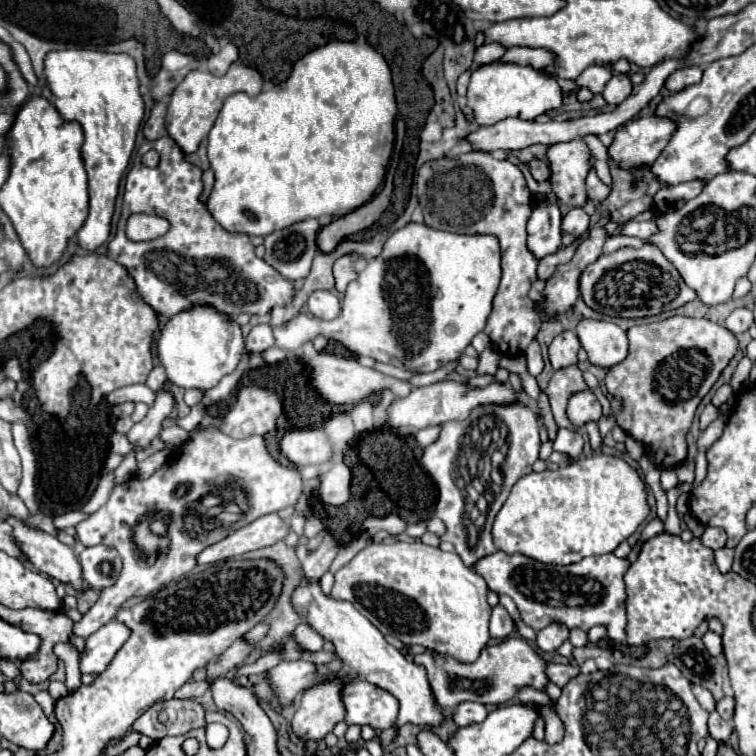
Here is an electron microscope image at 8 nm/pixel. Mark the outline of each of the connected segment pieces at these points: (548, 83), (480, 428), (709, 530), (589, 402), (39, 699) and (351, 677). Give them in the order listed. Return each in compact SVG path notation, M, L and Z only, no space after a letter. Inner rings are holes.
M490 63L476 69L468 85L468 105L474 109L478 125L494 125L498 119L518 117L534 119L548 109L558 109L562 105L564 91L558 87L556 79L544 71L536 71L528 65L502 65Z
M522 399L502 405L482 405L462 421L442 423L438 439L424 447L420 465L438 487L434 515L446 525L442 539L454 545L466 567L474 567L476 561L496 551L490 527L514 483L532 471L540 455L542 441L538 427L538 417ZM486 463L490 463L490 477L482 475Z
M706 527L706 529L704 529L704 535L702 535L700 539L702 539L702 545L710 547L712 551L716 551L716 549L724 547L724 543L726 543L726 533L724 533L722 529L718 529L718 527Z
M586 389L586 391L578 391L578 393L570 395L566 413L574 425L584 427L584 423L598 421L602 417L602 407L600 407L598 399L594 397L594 393Z
M40 691L40 693L36 693L36 703L52 717L52 713L54 713L54 699L48 695L48 691Z
M348 673L344 675L346 685L342 687L342 703L346 709L346 723L348 725L370 725L374 729L388 729L394 725L396 717L398 717L398 699L394 699L394 695L390 695L388 691L382 691L380 687L374 687L368 681L360 681L360 677L356 673Z

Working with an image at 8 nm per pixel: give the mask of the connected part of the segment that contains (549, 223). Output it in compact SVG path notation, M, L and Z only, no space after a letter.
M554 201L536 203L528 221L528 249L536 259L542 259L560 249L560 221L562 215Z

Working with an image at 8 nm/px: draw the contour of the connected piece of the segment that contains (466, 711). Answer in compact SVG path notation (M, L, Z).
M466 701L466 703L460 703L452 715L452 721L458 725L458 727L466 727L470 723L480 723L482 719L486 719L488 715L488 709L482 705L482 703L474 703L474 701Z

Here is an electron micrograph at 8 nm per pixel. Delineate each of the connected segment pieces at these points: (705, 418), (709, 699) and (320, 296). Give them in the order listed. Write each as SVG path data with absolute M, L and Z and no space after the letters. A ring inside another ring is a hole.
M708 403L708 405L704 407L704 411L700 413L700 429L706 429L716 417L718 417L718 409L716 409L712 403Z
M694 685L694 695L696 695L696 699L698 699L698 703L706 709L706 711L714 711L714 707L716 707L716 701L714 701L714 697L710 695L710 691L706 691L704 687L698 687L698 685Z
M314 291L308 299L308 311L320 319L336 319L340 315L340 301L332 291Z

